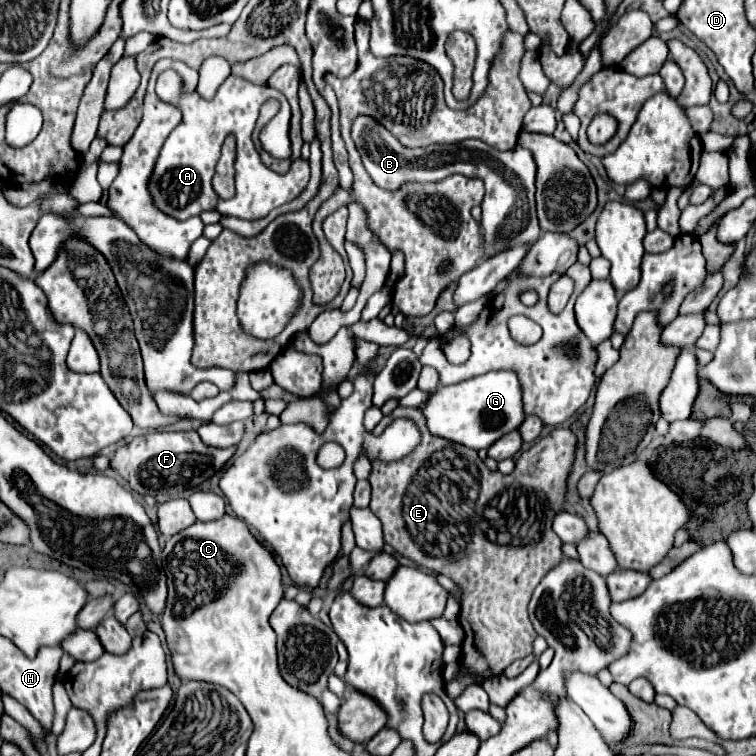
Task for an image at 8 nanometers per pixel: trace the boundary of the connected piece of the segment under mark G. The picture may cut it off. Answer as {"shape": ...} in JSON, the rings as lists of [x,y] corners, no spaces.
{"shape":[[[495,370],[453,386],[443,386],[441,390],[433,392],[423,412],[433,434],[445,436],[447,440],[475,450],[489,448],[507,432],[517,430],[525,420],[519,376],[511,370]]]}

